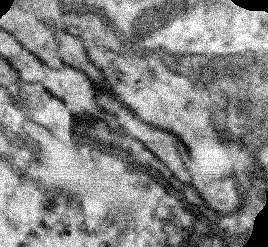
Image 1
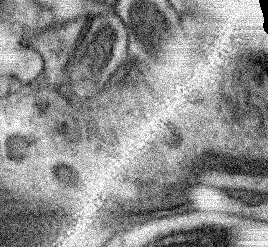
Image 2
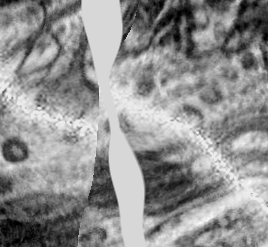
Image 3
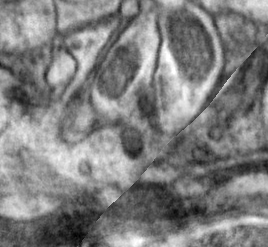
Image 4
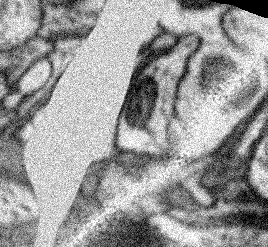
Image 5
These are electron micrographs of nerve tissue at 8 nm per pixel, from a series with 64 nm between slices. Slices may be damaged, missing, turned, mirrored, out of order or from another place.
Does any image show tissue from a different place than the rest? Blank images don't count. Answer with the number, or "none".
1

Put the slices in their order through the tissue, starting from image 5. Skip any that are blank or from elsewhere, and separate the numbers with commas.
5, 4, 3, 2

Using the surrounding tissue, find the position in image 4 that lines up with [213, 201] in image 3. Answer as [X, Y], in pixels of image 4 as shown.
[190, 223]

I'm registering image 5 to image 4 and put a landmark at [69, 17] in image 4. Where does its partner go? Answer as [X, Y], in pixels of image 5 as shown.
[56, 23]

